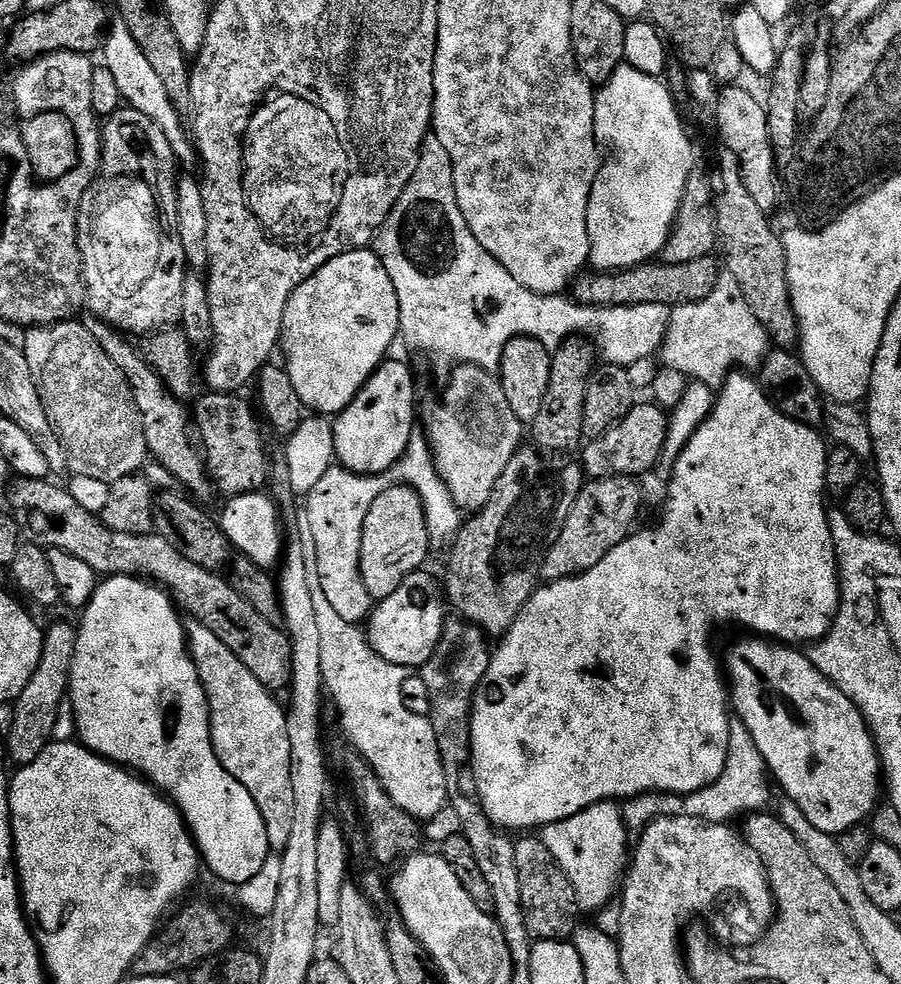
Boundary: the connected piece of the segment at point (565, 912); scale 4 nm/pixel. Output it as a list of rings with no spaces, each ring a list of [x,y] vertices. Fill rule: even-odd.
[[[528,834],[525,840],[516,840],[514,850],[514,863],[518,866],[518,886],[522,889],[522,910],[526,930],[532,936],[533,941],[538,940],[563,940],[571,941],[574,930],[578,927],[578,921],[582,913],[580,903],[576,901],[574,886],[570,886],[570,878],[554,862],[554,854],[546,850],[543,839]]]

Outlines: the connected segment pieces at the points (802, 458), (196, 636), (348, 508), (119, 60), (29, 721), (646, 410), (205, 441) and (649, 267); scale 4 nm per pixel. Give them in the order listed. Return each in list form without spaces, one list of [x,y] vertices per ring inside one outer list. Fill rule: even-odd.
[[[737,370],[728,377],[728,381],[726,381],[723,388],[719,389],[718,395],[715,397],[712,413],[704,419],[703,424],[689,438],[687,444],[679,449],[680,457],[677,458],[676,465],[672,468],[672,481],[668,484],[668,497],[664,500],[664,513],[660,516],[660,524],[654,525],[653,528],[642,529],[643,527],[641,527],[639,530],[633,531],[632,535],[627,536],[621,544],[614,546],[614,550],[610,550],[610,554],[606,554],[606,558],[602,558],[602,562],[598,562],[598,566],[594,566],[594,570],[586,570],[577,576],[571,576],[565,580],[553,580],[545,583],[543,586],[537,587],[536,593],[526,602],[526,606],[518,614],[514,626],[510,626],[510,630],[497,643],[500,644],[497,648],[495,645],[490,666],[478,686],[475,698],[472,699],[472,721],[470,722],[472,758],[470,769],[472,768],[472,776],[476,779],[476,789],[474,789],[474,792],[478,797],[478,803],[484,809],[489,820],[497,828],[501,830],[513,830],[512,828],[543,830],[547,824],[553,824],[559,820],[570,818],[574,814],[578,814],[582,810],[586,810],[603,800],[627,802],[633,796],[647,796],[649,794],[689,796],[698,790],[708,788],[715,780],[719,780],[720,775],[728,768],[730,730],[734,726],[733,717],[730,715],[730,688],[726,683],[726,676],[722,671],[721,661],[720,664],[716,661],[716,652],[712,649],[712,627],[715,624],[737,624],[738,627],[745,628],[748,631],[745,633],[755,634],[757,637],[767,638],[773,642],[789,646],[811,646],[817,640],[823,640],[827,632],[832,629],[832,623],[836,621],[836,616],[840,613],[840,571],[836,565],[836,551],[834,550],[834,542],[832,541],[830,526],[828,525],[829,509],[827,507],[824,508],[824,496],[826,497],[826,462],[828,461],[830,448],[826,443],[825,437],[817,429],[811,428],[809,424],[799,424],[783,416],[775,404],[768,399],[763,387],[753,377],[752,381],[748,376],[751,375]]]
[[[189,619],[186,624],[188,653],[192,655],[194,666],[198,670],[198,678],[204,687],[210,710],[210,730],[214,754],[218,754],[218,762],[246,790],[250,790],[250,798],[258,802],[258,810],[262,814],[262,822],[266,822],[266,838],[272,850],[282,850],[286,842],[290,842],[290,833],[294,819],[294,785],[290,782],[292,758],[290,756],[290,734],[286,734],[287,711],[282,707],[275,695],[268,691],[254,674],[242,662],[238,662],[238,654],[206,630],[197,620]]]
[[[420,434],[413,435],[403,458],[384,475],[359,476],[358,473],[349,472],[343,466],[334,466],[330,470],[326,470],[326,475],[322,477],[322,482],[318,482],[318,486],[314,486],[314,490],[307,493],[306,496],[306,500],[308,500],[308,532],[312,535],[310,548],[314,553],[315,579],[322,582],[326,599],[334,605],[335,612],[340,617],[346,618],[346,622],[351,624],[363,625],[368,617],[371,616],[374,607],[372,595],[366,590],[366,586],[360,577],[362,526],[366,522],[366,514],[370,514],[370,506],[374,506],[374,498],[378,498],[378,494],[382,494],[394,484],[407,484],[422,498],[424,512],[428,515],[428,530],[433,545],[444,543],[447,545],[455,537],[456,533],[460,531],[462,527],[462,509],[454,502],[446,482],[442,482],[442,478],[436,469],[436,463],[432,460],[432,450],[428,447],[427,439]]]
[[[116,18],[111,21],[110,27],[104,37],[102,45],[103,67],[108,68],[114,74],[115,83],[121,92],[123,103],[129,108],[138,110],[166,134],[166,142],[170,142],[170,150],[174,150],[177,161],[181,165],[196,164],[198,160],[198,149],[193,137],[184,129],[185,117],[170,102],[170,94],[166,94],[166,86],[162,83],[162,78],[158,78],[154,66],[150,66],[146,54],[142,54],[142,46],[138,46],[138,41],[134,39],[134,34],[130,34],[130,26],[126,22]]]
[[[75,623],[47,625],[42,646],[42,662],[38,662],[34,678],[26,682],[26,690],[22,690],[22,694],[11,705],[12,725],[8,728],[8,756],[13,760],[13,765],[23,766],[34,762],[34,758],[38,758],[38,754],[42,754],[42,750],[46,750],[46,746],[53,743],[59,707],[68,696],[77,631]]]
[[[643,402],[633,404],[613,428],[606,430],[606,434],[596,440],[588,440],[583,445],[582,467],[585,477],[592,480],[605,480],[615,476],[643,477],[643,472],[650,471],[659,462],[660,455],[664,452],[664,443],[669,443],[669,423],[666,412],[658,405]]]
[[[205,391],[194,404],[194,428],[208,465],[215,491],[224,498],[267,489],[270,484],[268,448],[264,445],[261,417],[243,400],[243,395]]]
[[[707,256],[697,258],[694,262],[677,264],[649,262],[640,264],[637,268],[623,268],[621,272],[588,270],[576,277],[570,288],[570,296],[582,306],[595,308],[646,306],[650,302],[658,302],[673,309],[680,304],[702,302],[702,298],[710,298],[710,294],[722,279],[721,265],[717,261],[716,265],[714,261],[712,256]]]

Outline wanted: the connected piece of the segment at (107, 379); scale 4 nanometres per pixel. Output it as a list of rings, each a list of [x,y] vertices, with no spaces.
[[[75,319],[64,320],[61,324],[33,326],[24,334],[22,345],[26,362],[30,365],[30,374],[38,386],[38,398],[42,398],[42,410],[50,418],[56,437],[62,442],[68,453],[67,471],[72,476],[98,478],[111,485],[113,480],[137,475],[149,459],[150,453],[146,442],[146,430],[142,426],[142,414],[134,394],[118,366],[110,362],[106,350],[98,346],[94,334],[90,334],[87,323],[76,324]]]

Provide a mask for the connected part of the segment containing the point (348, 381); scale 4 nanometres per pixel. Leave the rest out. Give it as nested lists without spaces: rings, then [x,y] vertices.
[[[353,250],[344,252],[340,256],[334,257],[333,260],[327,260],[314,275],[306,278],[306,282],[302,282],[302,286],[298,286],[294,290],[294,294],[290,294],[290,302],[286,302],[284,321],[278,331],[280,333],[278,348],[281,353],[284,351],[283,367],[287,368],[290,374],[290,382],[294,382],[294,390],[298,390],[298,398],[302,398],[305,409],[309,413],[319,414],[325,418],[335,417],[350,406],[350,402],[360,393],[365,382],[384,363],[386,357],[391,353],[388,351],[391,350],[392,343],[398,340],[400,336],[400,311],[398,310],[398,294],[394,294],[394,282],[390,282],[390,274],[386,274],[386,270],[380,259],[376,257],[375,251]]]

